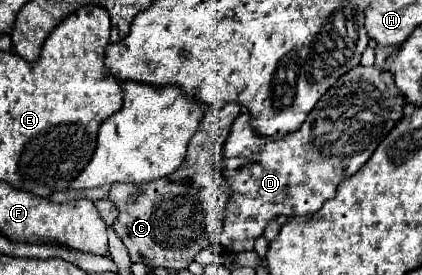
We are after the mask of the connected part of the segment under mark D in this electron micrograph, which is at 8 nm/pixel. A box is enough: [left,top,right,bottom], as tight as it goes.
[219,66,405,252]

